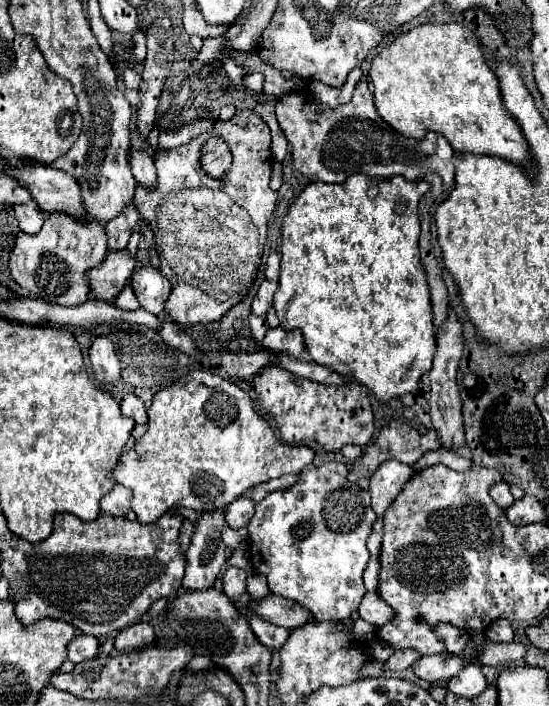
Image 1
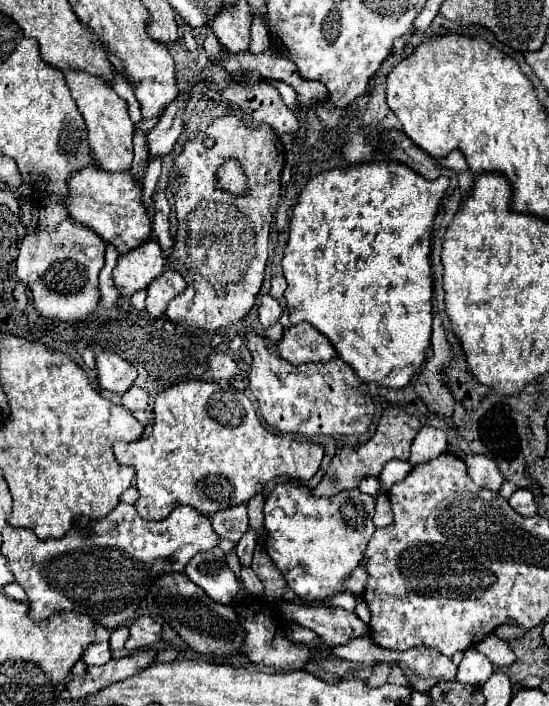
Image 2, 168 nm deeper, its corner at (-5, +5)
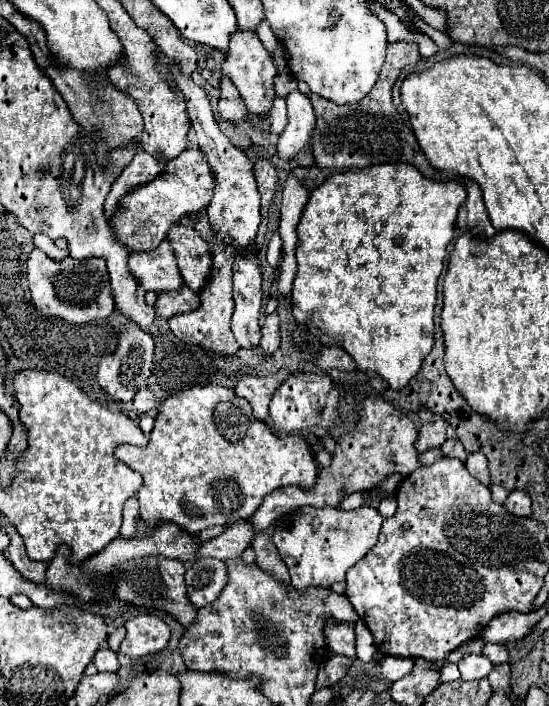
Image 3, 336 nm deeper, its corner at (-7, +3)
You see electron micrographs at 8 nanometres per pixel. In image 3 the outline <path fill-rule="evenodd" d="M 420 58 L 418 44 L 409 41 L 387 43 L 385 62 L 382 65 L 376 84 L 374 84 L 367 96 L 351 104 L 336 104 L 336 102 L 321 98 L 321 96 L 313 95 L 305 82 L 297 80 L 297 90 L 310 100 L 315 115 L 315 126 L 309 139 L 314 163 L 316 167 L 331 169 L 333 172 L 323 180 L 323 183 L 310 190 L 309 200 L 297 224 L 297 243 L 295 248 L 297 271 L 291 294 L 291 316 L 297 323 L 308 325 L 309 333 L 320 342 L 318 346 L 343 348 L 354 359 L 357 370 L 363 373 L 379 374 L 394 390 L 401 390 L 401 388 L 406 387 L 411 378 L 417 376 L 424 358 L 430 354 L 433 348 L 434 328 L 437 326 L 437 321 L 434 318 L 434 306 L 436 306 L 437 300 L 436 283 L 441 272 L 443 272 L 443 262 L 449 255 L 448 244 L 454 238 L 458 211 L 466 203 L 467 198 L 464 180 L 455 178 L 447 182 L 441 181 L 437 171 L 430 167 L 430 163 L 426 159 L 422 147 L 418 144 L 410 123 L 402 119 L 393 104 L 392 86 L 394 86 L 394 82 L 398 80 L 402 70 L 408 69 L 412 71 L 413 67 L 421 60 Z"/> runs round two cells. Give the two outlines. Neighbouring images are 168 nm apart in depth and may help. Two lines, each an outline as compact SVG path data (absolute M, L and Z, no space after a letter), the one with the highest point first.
M409 41L387 43L385 62L376 84L367 96L351 104L336 104L313 95L305 82L297 80L297 90L310 100L315 115L315 126L311 132L309 145L316 167L346 171L380 164L405 163L414 166L424 176L441 181L437 171L430 167L410 123L398 114L392 100L392 86L398 80L400 72L407 69L412 71L420 58L418 44Z
M388 163L366 167L333 171L328 178L310 190L309 200L297 224L297 243L295 258L297 271L294 278L291 316L297 323L307 324L309 333L318 340L320 347L343 348L354 359L357 370L365 373L379 374L394 390L401 390L417 376L424 358L430 354L434 344L434 331L437 321L434 318L436 306L436 287L438 277L443 272L443 262L448 257L448 244L454 238L454 228L458 211L466 203L467 193L464 180L455 178L450 181L437 181L428 178L414 166L405 163Z

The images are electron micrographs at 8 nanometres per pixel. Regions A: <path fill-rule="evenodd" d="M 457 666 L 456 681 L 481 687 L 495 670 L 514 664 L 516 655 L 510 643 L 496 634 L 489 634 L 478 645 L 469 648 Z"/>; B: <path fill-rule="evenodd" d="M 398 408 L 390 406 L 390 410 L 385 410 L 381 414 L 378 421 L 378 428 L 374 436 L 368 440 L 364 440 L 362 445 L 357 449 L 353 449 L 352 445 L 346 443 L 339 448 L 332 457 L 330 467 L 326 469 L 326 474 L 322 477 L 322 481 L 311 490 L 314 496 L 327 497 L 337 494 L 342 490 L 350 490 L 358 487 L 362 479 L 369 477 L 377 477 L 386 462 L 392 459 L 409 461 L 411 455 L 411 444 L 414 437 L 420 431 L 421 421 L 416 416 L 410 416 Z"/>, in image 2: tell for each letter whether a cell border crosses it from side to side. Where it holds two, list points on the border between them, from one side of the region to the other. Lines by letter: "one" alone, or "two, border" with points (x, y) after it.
A: two, border (474, 648), (486, 658), (496, 669)
B: one

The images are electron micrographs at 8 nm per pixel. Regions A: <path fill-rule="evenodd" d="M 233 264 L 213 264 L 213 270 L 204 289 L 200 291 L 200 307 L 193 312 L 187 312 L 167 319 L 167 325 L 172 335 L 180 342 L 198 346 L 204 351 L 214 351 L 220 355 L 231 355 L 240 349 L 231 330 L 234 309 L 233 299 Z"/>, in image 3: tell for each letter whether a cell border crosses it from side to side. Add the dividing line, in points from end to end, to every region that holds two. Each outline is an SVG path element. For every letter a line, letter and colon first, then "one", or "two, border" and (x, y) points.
A: one

